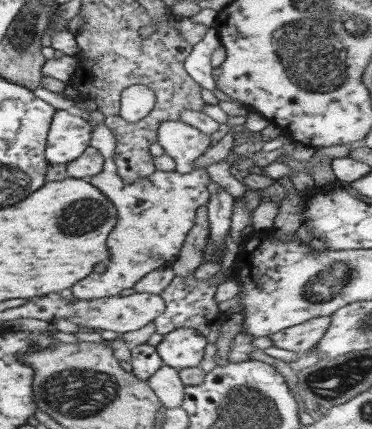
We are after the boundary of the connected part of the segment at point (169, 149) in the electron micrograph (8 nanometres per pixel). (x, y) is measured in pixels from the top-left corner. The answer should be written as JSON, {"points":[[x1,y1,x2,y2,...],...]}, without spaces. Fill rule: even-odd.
{"points":[[180,120,161,121,157,127,157,138,165,154,177,163,175,175,181,177,194,171,195,159,212,148,210,135]]}

